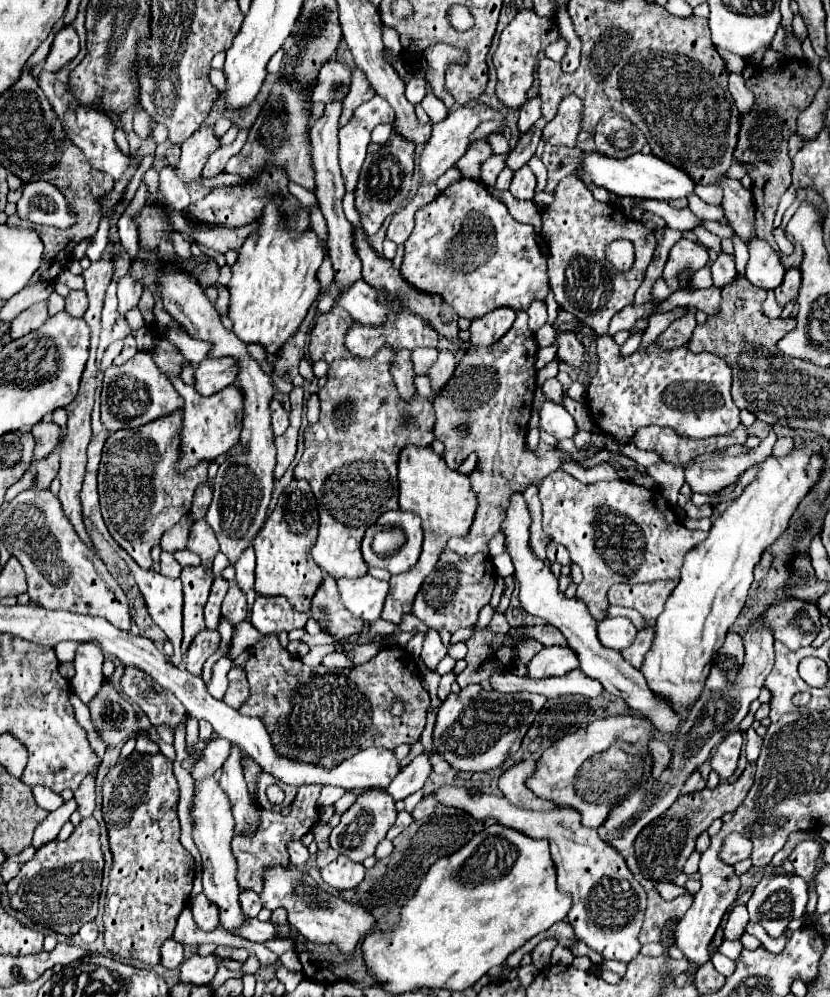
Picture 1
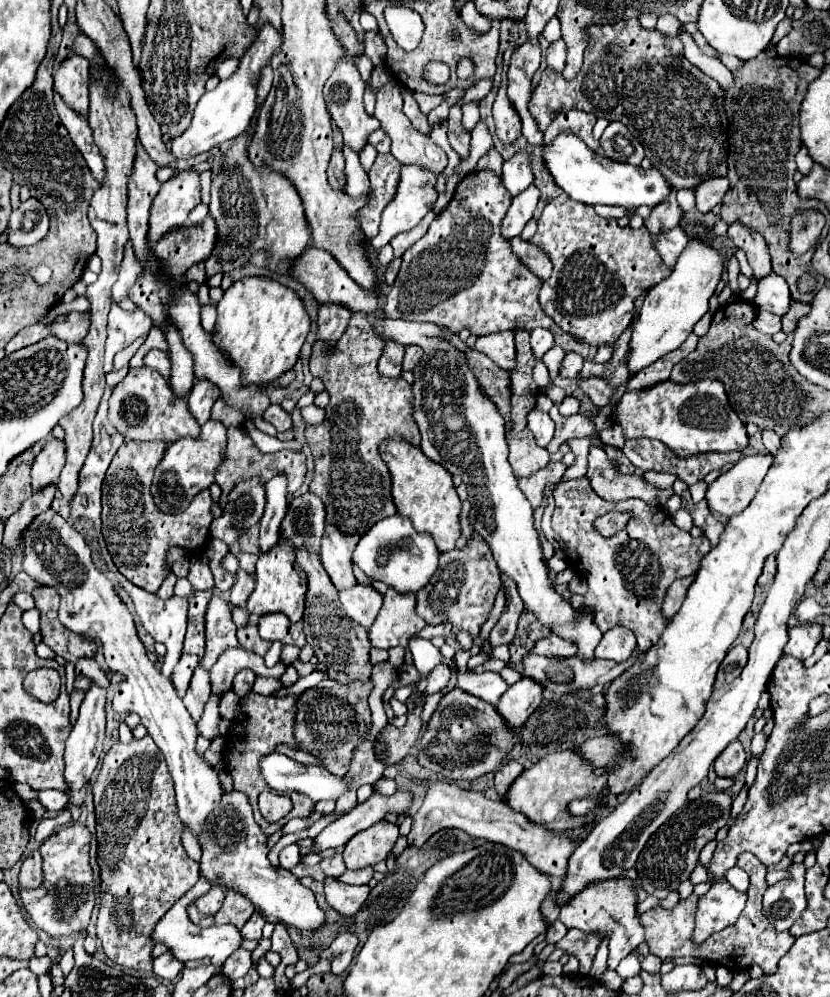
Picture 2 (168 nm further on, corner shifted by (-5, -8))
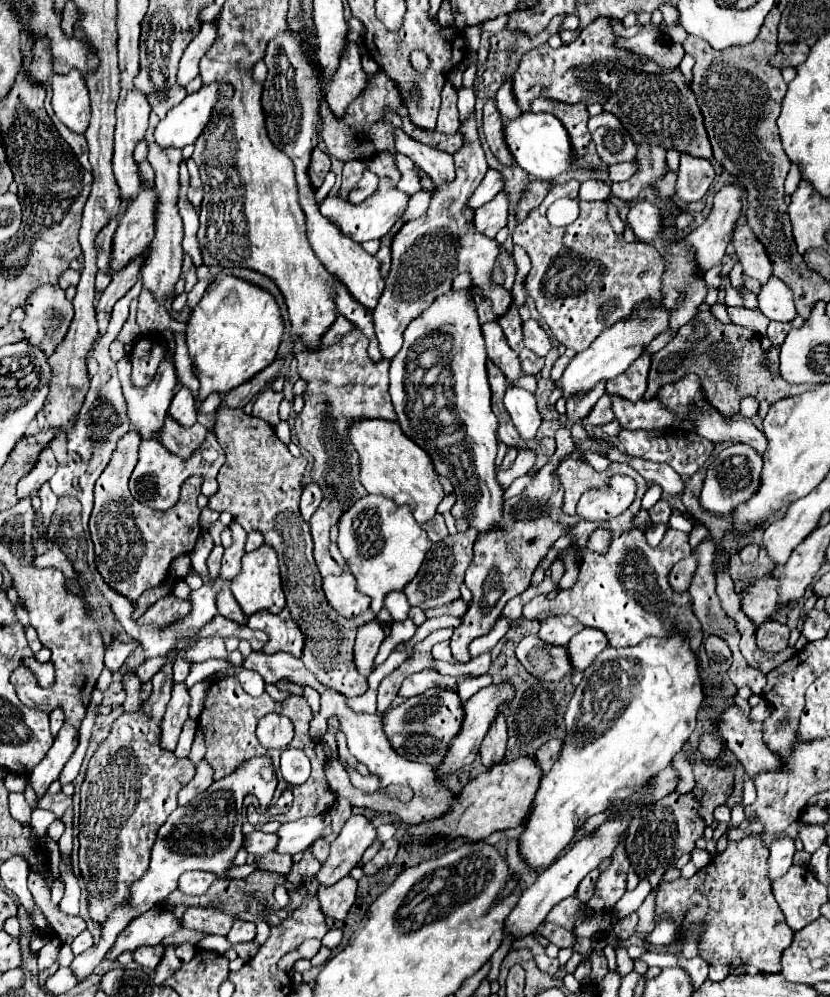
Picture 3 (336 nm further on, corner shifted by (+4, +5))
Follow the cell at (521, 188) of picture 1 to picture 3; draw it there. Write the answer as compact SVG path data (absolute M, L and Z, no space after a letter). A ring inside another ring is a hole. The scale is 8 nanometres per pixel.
M502 191L490 203L482 205L474 213L472 225L474 225L474 231L494 239L494 235L506 225L506 219L508 219L508 197Z

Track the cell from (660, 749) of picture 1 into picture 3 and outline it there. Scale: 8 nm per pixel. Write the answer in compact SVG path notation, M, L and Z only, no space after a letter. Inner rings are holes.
M550 739L548 743L544 743L536 753L534 753L534 761L538 761L538 767L546 773L552 763L558 759L558 751L562 749L562 739Z

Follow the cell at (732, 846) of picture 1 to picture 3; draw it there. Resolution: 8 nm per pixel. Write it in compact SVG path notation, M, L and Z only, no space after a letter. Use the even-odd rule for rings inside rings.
M746 837L738 843L728 843L728 849L718 855L710 865L700 869L692 879L676 879L676 881L662 881L658 885L658 895L656 895L656 915L670 913L674 923L678 925L680 931L688 929L692 923L688 921L704 921L704 933L700 937L698 945L698 955L708 963L708 965L752 965L758 967L762 973L780 973L780 957L784 949L790 947L794 933L784 921L784 915L772 895L770 889L770 879L766 877L768 873L768 849L762 843L762 837Z

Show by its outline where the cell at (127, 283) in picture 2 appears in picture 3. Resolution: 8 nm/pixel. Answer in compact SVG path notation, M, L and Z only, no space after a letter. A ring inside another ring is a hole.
M112 219L108 225L102 227L102 231L96 237L96 265L102 271L110 271L110 255L112 255L112 235L118 227L118 219Z

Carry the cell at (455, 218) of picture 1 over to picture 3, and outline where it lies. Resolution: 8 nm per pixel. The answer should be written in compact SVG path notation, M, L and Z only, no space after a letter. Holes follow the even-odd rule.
M470 113L460 123L458 131L464 137L464 145L454 153L456 179L452 183L438 187L430 199L428 211L422 217L404 223L402 229L392 239L392 269L390 275L386 277L386 289L376 309L372 311L380 353L386 359L392 359L400 351L402 333L406 325L414 317L418 317L434 301L434 297L448 293L452 289L452 279L458 273L466 271L472 275L474 287L480 287L484 291L484 297L492 301L496 315L506 313L506 309L512 303L512 293L492 281L492 271L498 257L498 243L480 233L474 233L474 227L470 223L474 211L466 209L468 197L480 185L488 169L484 151L478 141L476 115Z

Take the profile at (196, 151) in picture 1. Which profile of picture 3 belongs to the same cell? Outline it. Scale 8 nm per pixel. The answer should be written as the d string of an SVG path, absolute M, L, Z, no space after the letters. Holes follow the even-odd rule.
M140 189L138 197L128 205L114 233L114 257L110 257L112 273L124 269L134 257L140 257L148 249L154 237L154 209L154 189Z

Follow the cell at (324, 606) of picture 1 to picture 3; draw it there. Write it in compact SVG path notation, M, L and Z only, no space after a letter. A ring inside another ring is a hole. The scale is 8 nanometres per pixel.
M218 409L214 435L226 453L226 463L218 473L218 493L210 497L212 511L230 511L234 519L250 533L260 531L264 541L278 553L282 589L286 593L286 607L296 625L306 637L304 665L326 687L344 697L358 697L366 693L366 677L356 671L352 661L352 647L356 639L356 621L338 615L322 593L322 577L312 555L310 525L302 521L298 503L302 495L302 475L306 469L304 457L294 457L284 443L278 441L274 429L266 421L246 415L242 409Z

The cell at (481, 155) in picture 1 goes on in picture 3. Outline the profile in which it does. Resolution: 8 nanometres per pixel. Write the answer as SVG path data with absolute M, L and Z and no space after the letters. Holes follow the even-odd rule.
M444 85L436 131L454 135L458 131L458 127L460 127L460 119L458 119L458 109L456 109L456 89L454 89L454 85Z

